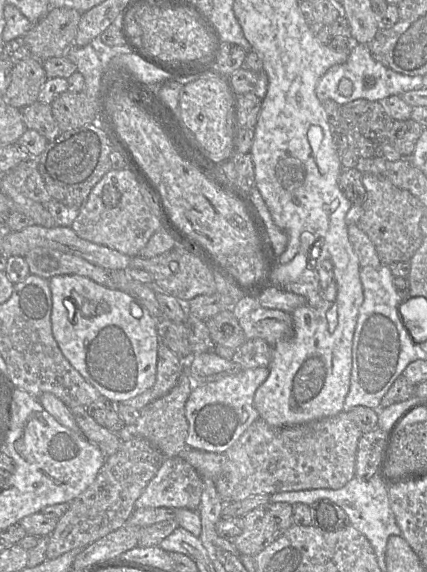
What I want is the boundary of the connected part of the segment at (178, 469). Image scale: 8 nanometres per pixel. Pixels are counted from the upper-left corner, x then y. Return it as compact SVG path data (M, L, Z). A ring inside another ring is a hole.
M182 457L166 458L135 502L135 509L166 507L198 511L202 477Z

